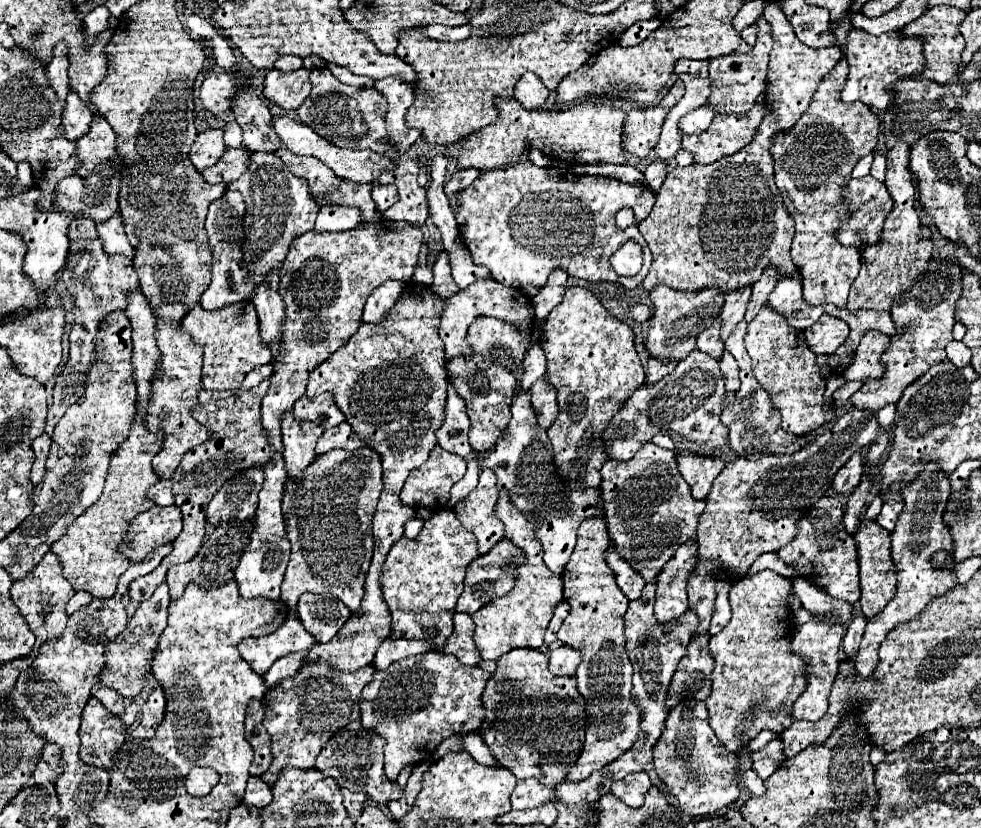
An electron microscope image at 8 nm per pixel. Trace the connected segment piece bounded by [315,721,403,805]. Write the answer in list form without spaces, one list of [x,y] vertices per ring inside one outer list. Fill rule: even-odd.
[[[359,721],[349,723],[339,733],[335,733],[327,741],[327,745],[321,749],[321,753],[315,761],[315,769],[319,769],[321,773],[325,773],[327,777],[333,777],[337,781],[347,781],[347,789],[365,791],[369,795],[369,799],[373,799],[381,805],[389,803],[393,799],[399,799],[403,793],[393,781],[387,781],[387,777],[385,777],[383,745],[385,745],[385,741],[379,735],[363,729]]]

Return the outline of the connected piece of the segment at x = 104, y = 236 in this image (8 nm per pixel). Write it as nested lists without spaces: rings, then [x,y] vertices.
[[[119,213],[115,217],[111,217],[111,221],[99,223],[97,231],[99,231],[99,239],[103,241],[105,253],[119,253],[119,255],[125,255],[129,259],[135,257],[135,249],[127,241],[127,235],[123,231],[123,223],[121,223]]]

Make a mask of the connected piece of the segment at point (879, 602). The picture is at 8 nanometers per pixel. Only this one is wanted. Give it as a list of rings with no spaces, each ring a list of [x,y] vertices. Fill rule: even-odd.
[[[863,517],[859,521],[859,527],[853,535],[855,545],[857,545],[857,559],[859,559],[859,573],[861,573],[861,609],[865,617],[877,615],[887,601],[895,595],[895,565],[891,561],[891,539],[889,531],[883,529],[877,521],[871,521]]]

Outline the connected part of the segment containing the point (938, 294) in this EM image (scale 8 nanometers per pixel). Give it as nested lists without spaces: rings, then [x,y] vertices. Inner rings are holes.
[[[931,257],[927,263],[927,271],[921,273],[911,289],[899,295],[891,305],[895,333],[891,335],[889,347],[881,355],[881,363],[885,365],[883,377],[865,381],[863,387],[849,399],[851,405],[877,413],[881,407],[897,403],[905,387],[919,379],[923,373],[927,373],[933,365],[949,361],[945,347],[949,341],[953,341],[955,305],[961,297],[961,283],[965,271],[959,265],[941,257]]]

